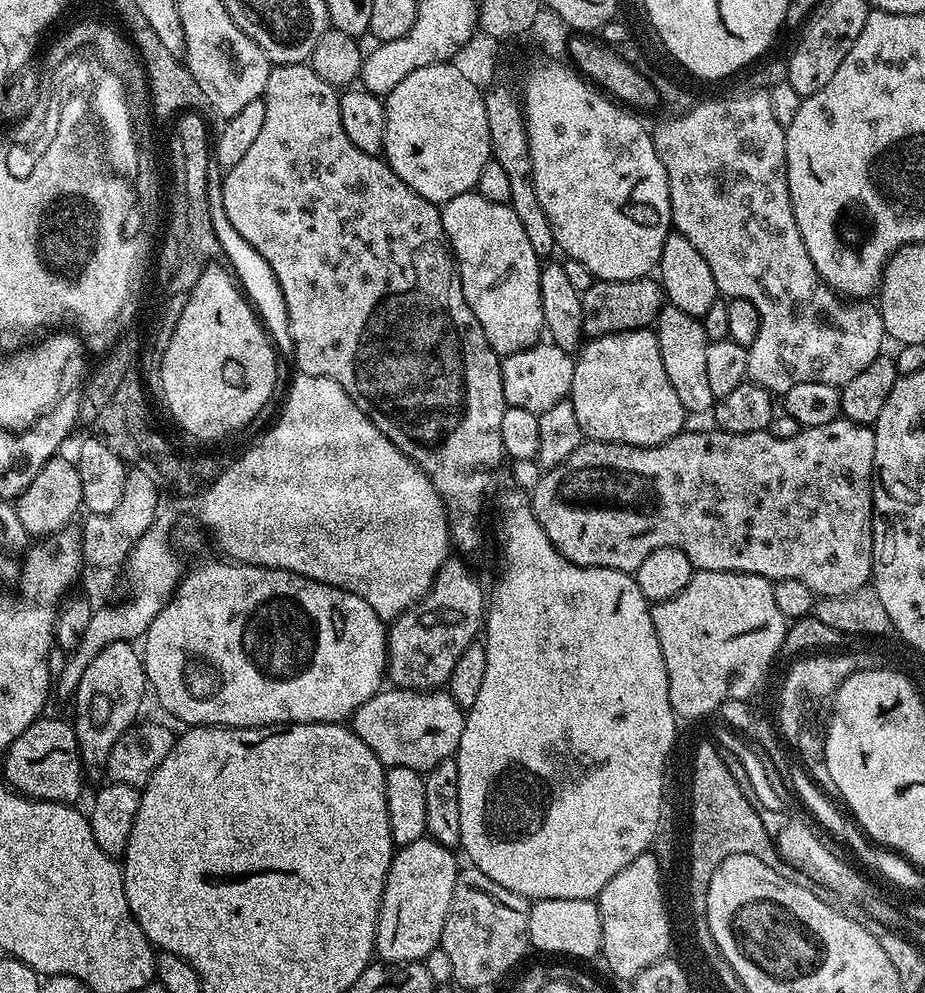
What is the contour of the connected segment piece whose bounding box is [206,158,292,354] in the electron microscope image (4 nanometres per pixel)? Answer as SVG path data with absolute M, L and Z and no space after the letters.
M212 158L209 162L209 169L206 170L206 198L209 199L210 220L213 223L218 242L221 243L223 259L228 259L227 267L234 273L245 297L258 313L273 345L281 353L291 353L292 335L288 329L288 311L284 295L274 278L274 270L270 270L266 258L262 258L262 254L258 254L258 250L254 250L254 246L250 246L250 242L246 242L246 238L242 238L242 234L238 234L238 230L234 230L230 218L226 218L226 206L222 206L224 174L225 169L221 168L215 158Z

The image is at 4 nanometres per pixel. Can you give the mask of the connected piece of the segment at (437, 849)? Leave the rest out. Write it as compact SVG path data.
M425 838L397 847L384 883L376 923L375 955L384 962L424 962L440 947L442 930L458 871L457 853L436 840Z

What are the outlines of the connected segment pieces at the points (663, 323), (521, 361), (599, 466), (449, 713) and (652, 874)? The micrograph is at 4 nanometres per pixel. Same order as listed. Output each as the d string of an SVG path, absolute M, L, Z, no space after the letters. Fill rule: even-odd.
M665 306L660 309L654 331L658 338L658 350L662 350L662 366L666 366L666 378L670 378L670 386L674 386L678 402L682 402L685 413L711 413L714 397L706 371L706 352L710 341L703 323L690 314L682 314L682 310Z
M541 342L533 348L518 350L503 357L500 361L500 373L505 405L537 414L550 410L550 406L558 406L558 402L569 399L575 365L573 353L564 352L551 342Z
M838 418L834 422L826 422L826 426L801 428L798 434L794 434L794 438L774 438L771 431L755 432L754 434L730 434L719 430L711 431L691 432L691 430L685 430L679 432L674 438L667 440L665 444L656 444L653 448L634 448L631 444L607 444L601 440L581 442L578 450L574 450L574 454L570 454L570 458L566 458L564 464L547 469L541 475L540 481L530 489L534 518L538 518L542 530L546 530L546 538L550 538L552 545L570 562L581 564L584 568L613 568L619 572L632 574L635 573L638 566L642 566L642 562L646 559L646 554L650 554L655 548L677 548L682 550L682 554L686 554L686 558L690 558L693 569L702 572L745 572L751 576L764 576L773 582L777 580L806 582L806 586L810 586L810 590L816 593L817 597L854 594L854 590L869 587L872 579L872 478L874 475L874 431L869 425L855 424L849 420Z
M388 686L358 706L358 710L350 717L350 727L358 734L358 738L362 738L362 742L366 742L366 746L370 746L370 750L374 750L381 764L388 768L409 768L426 774L438 766L438 762L455 757L458 742L462 742L465 715L465 709L460 708L454 698L450 698L447 690L411 692L408 688Z
M638 860L630 862L600 892L600 921L602 922L602 957L608 963L609 973L613 977L625 974L631 977L652 955L657 954L659 944L665 941L664 912L658 907L656 882L656 864L653 860Z

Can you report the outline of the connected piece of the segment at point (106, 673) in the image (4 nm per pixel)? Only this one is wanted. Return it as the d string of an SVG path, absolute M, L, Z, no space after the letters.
M129 641L107 644L83 671L76 687L76 720L72 725L78 738L80 759L89 767L105 765L114 742L137 721L137 714L147 691L143 657Z

